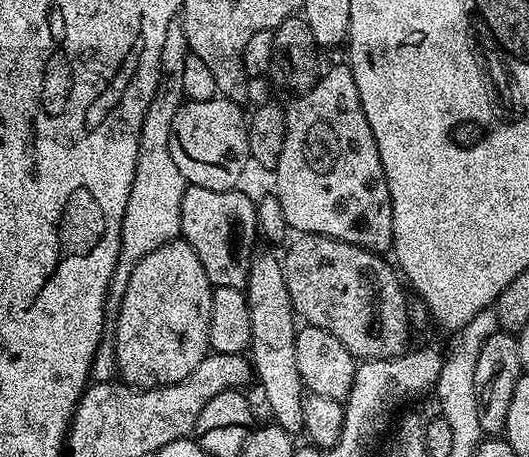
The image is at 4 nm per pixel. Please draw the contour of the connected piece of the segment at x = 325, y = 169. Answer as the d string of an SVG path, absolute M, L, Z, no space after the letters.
M348 65L335 66L318 79L310 91L311 104L293 104L285 110L286 136L283 152L275 171L275 193L282 205L290 231L297 234L322 234L365 250L385 252L393 244L391 196L387 192L387 176L379 160L379 148L367 123L362 101Z

